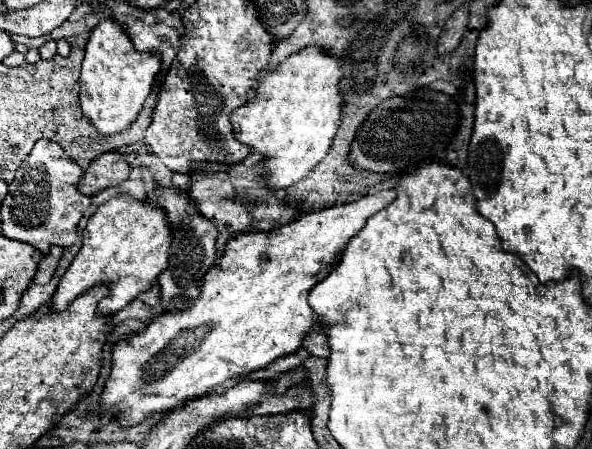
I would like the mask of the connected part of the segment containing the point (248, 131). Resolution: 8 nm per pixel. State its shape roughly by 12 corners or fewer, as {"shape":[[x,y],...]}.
{"shape":[[307,45],[233,111],[275,195],[327,155],[337,57]]}

